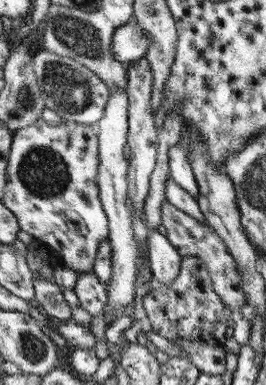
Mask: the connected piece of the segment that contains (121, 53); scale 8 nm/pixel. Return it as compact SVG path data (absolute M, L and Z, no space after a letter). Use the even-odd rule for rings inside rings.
M136 20L115 29L112 36L112 51L115 60L129 63L143 58L151 44L150 36L139 27Z

